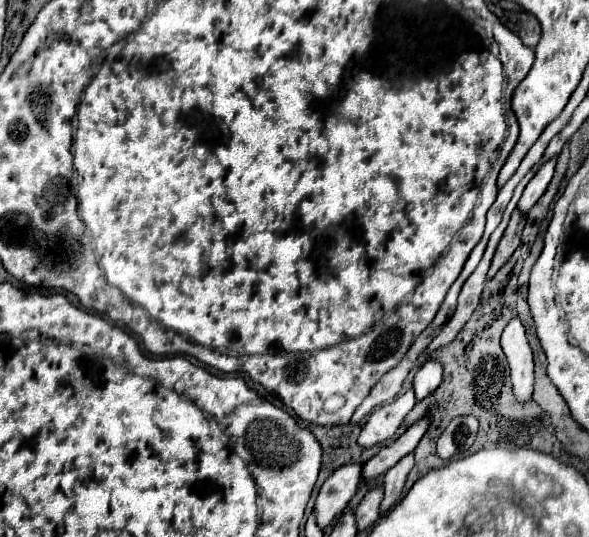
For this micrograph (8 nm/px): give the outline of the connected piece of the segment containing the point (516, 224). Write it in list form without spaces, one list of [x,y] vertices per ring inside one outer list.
[[[518,208],[512,212],[512,218],[508,222],[508,228],[496,248],[496,254],[492,258],[492,266],[490,266],[490,272],[488,272],[488,278],[492,278],[500,266],[514,254],[514,250],[518,248],[520,244],[520,236],[522,236],[522,230],[526,226],[526,214],[524,212],[518,212]]]

